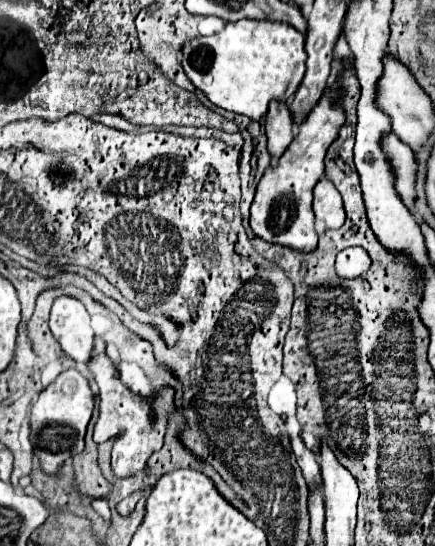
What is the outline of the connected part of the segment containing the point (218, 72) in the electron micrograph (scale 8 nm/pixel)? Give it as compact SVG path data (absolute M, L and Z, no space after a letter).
M242 18L212 36L198 36L182 48L182 68L192 84L218 108L260 120L270 100L288 102L306 72L306 36L286 22Z

